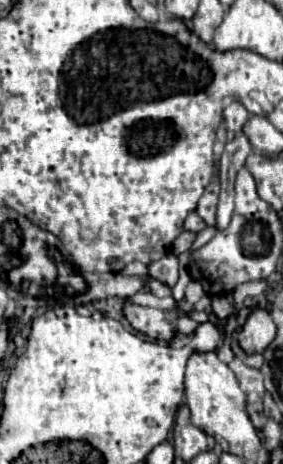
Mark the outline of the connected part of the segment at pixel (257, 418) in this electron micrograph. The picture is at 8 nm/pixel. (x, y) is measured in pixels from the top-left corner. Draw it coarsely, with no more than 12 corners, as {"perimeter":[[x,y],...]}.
{"perimeter":[[239,358],[231,370],[247,394],[251,422],[261,430],[265,394],[259,370],[245,366]]}

